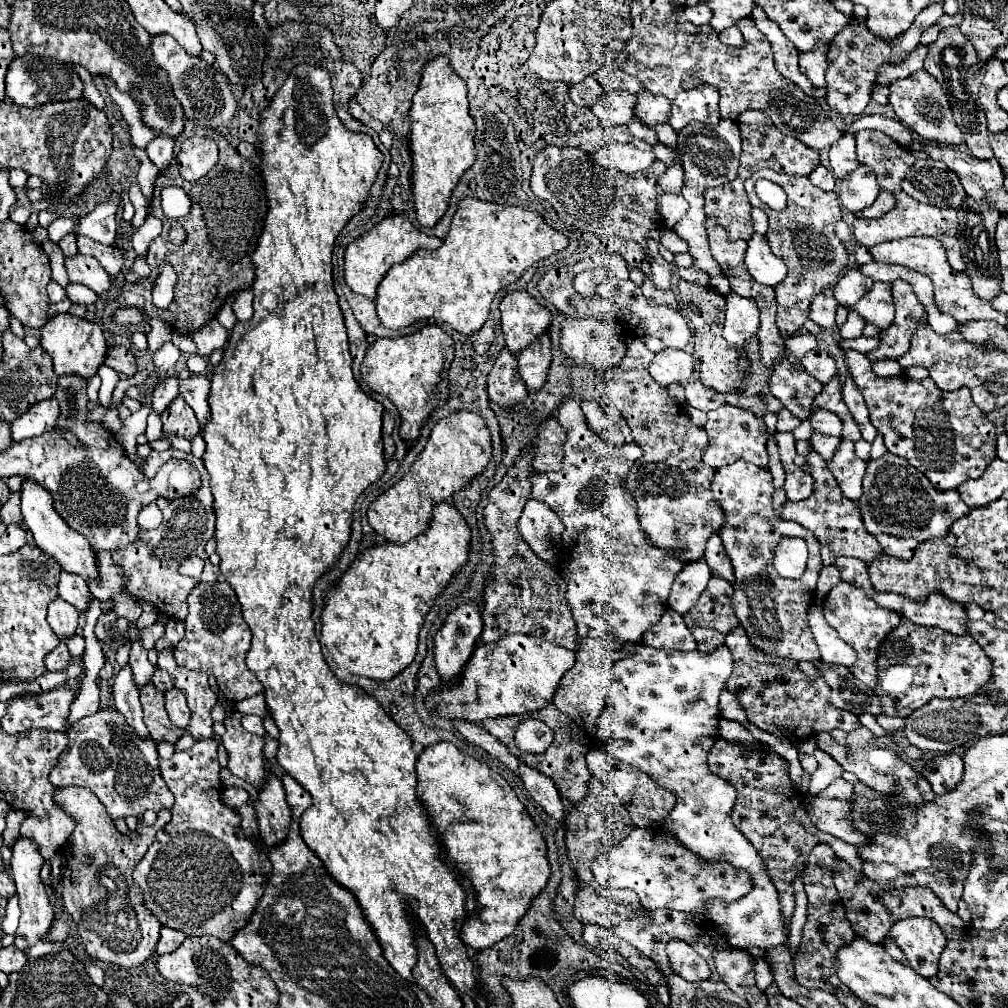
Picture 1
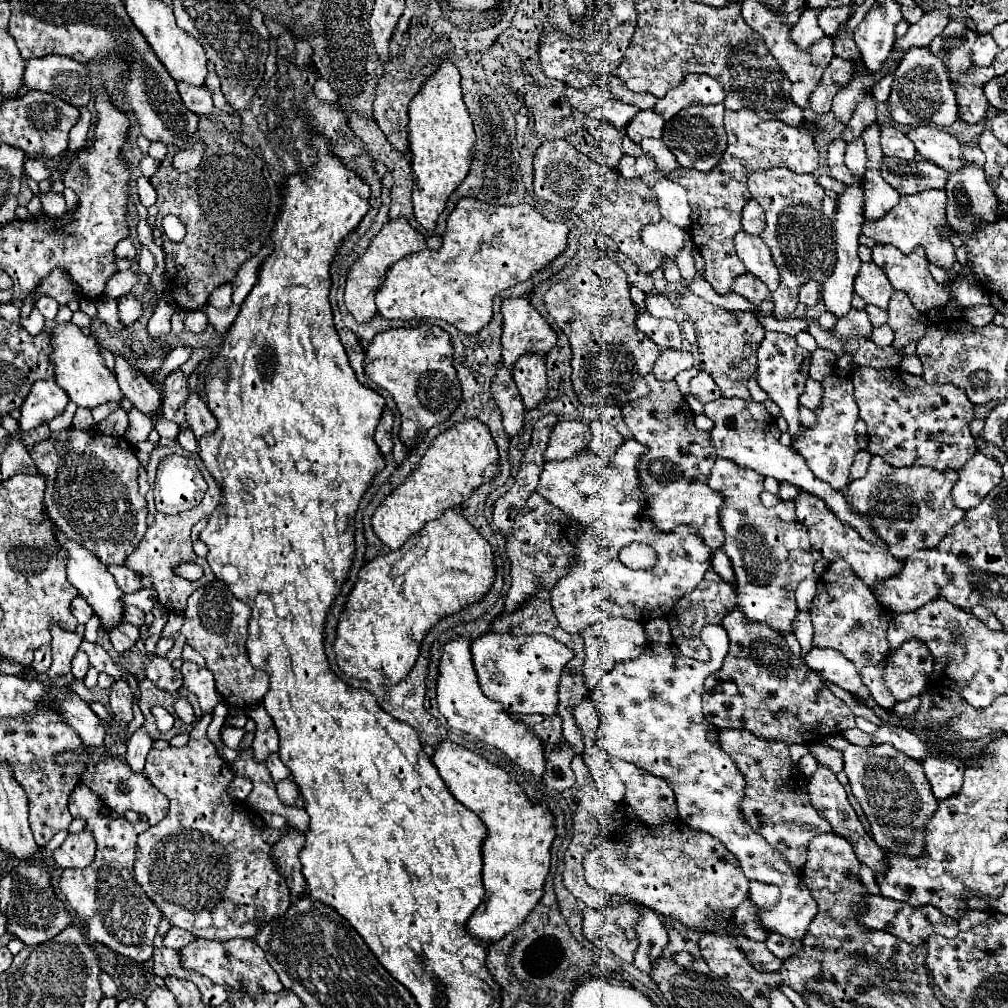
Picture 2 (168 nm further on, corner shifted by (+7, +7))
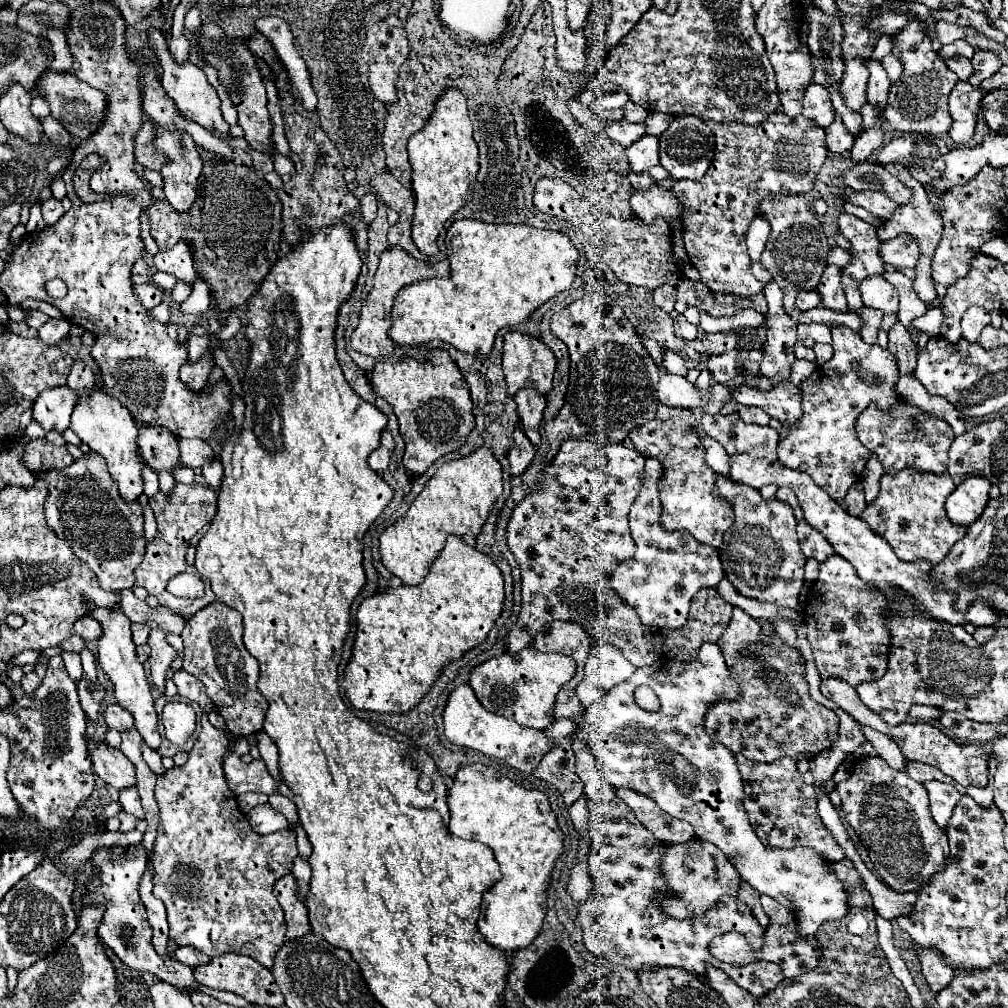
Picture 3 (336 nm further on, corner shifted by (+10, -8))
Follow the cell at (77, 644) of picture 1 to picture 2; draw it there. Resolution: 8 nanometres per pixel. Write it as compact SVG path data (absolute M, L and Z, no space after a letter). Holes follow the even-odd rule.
M82 641L80 649L88 653L88 657L90 657L90 665L92 665L98 673L108 673L114 681L124 679L124 681L130 685L130 691L132 691L134 701L138 701L138 681L136 681L136 677L134 677L132 673L122 671L122 669L112 661L112 657L110 657L110 655L108 655L100 645L98 645L98 643Z

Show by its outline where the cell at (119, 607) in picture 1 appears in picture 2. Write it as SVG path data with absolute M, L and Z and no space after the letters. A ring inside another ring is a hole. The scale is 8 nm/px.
M128 605L128 607L126 607L126 613L124 613L124 621L142 627L142 625L144 625L144 611L140 611L138 607Z

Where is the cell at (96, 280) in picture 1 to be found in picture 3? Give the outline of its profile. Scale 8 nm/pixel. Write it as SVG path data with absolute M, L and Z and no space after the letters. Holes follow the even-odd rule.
M135 284L135 296L139 298L139 302L143 304L143 308L153 308L163 300L163 290L157 288L155 284Z

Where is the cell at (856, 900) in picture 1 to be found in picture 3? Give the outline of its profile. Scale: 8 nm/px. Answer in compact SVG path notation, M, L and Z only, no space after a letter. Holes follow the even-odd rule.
M913 942L913 950L915 950L917 958L921 960L921 972L923 972L925 980L927 980L929 988L933 992L939 992L941 988L945 988L951 982L953 974L955 974L953 966L947 964L945 956L935 948L923 948L923 946L919 946L915 942Z

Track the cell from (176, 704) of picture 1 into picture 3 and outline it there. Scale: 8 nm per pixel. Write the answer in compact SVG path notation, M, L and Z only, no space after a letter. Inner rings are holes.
M151 630L147 644L151 646L151 658L149 658L149 674L151 674L151 684L157 692L165 692L165 674L171 662L177 656L177 650L171 648L165 642L165 632L161 630Z

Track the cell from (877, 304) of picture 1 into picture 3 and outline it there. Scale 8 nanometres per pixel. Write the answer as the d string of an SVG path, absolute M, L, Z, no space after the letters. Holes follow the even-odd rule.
M869 276L861 282L861 296L867 308L881 310L883 314L897 312L897 292L883 276Z

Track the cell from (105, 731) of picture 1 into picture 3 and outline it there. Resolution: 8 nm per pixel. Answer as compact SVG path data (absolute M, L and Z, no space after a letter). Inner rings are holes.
M121 810L121 812L117 814L117 818L121 820L121 828L119 828L119 832L135 830L135 828L137 828L137 824L139 824L139 818L135 818L133 814L129 814L129 812L125 812L125 810Z

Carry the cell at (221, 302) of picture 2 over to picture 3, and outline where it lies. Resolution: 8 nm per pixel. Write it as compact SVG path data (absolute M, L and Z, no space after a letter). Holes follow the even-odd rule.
M195 280L193 282L193 292L187 300L183 300L177 308L181 314L211 314L211 300L209 300L209 288L207 284L203 284L203 280Z

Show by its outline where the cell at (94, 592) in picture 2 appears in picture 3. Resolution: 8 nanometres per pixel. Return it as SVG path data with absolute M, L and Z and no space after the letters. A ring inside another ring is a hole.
M87 608L87 616L93 616L95 620L99 620L103 634L97 640L97 658L99 658L99 666L103 668L103 672L109 676L109 680L115 686L115 698L117 702L129 710L135 718L135 728L139 730L141 738L147 742L147 746L157 748L161 744L161 734L159 734L159 724L157 724L157 712L153 706L153 698L151 698L151 684L147 682L143 664L137 662L135 656L135 644L131 640L131 620L119 610L119 608Z

